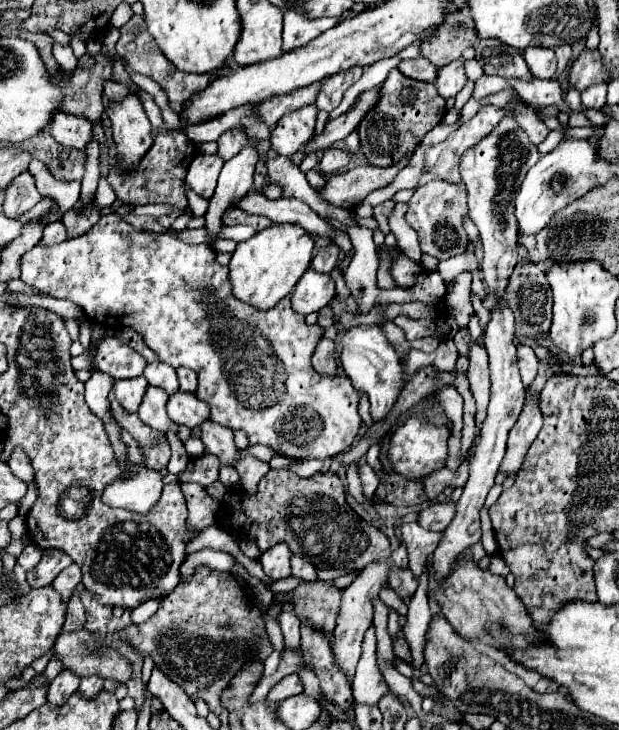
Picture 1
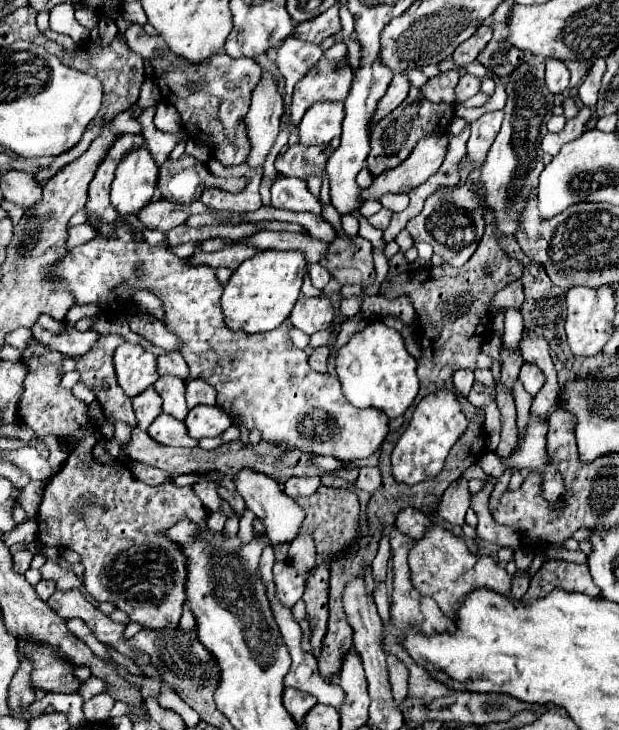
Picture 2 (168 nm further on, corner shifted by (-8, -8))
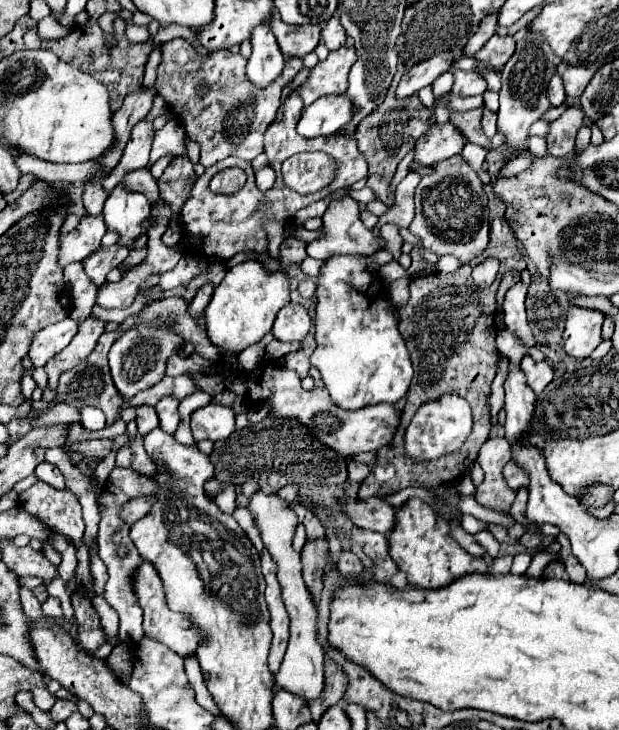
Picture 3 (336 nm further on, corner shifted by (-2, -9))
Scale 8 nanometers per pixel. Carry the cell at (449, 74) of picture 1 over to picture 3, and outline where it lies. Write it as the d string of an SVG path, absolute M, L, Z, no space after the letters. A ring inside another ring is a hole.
M453 70L455 76L455 84L453 84L453 92L461 94L461 96L477 96L483 94L487 90L487 84L481 76L477 76L475 72L463 72L463 70Z

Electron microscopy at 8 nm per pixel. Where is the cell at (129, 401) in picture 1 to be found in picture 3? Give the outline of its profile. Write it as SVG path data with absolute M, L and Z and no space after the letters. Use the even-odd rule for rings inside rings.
M137 406L137 430L141 436L149 434L151 430L155 430L159 426L159 418L157 418L157 412L153 406Z

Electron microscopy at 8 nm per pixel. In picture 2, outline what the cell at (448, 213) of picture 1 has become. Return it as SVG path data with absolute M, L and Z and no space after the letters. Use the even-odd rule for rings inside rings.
M469 185L455 187L449 197L431 195L425 201L423 211L407 223L407 231L415 241L425 241L433 245L435 253L451 267L465 265L475 253L483 237L483 209L479 209L479 197Z

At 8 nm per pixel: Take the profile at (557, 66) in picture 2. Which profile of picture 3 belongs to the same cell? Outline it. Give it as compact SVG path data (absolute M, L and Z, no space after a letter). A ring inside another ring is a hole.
M555 74L553 80L549 82L547 86L547 98L551 102L551 106L561 106L563 100L565 100L565 90L563 90L563 84L561 84L561 76Z

